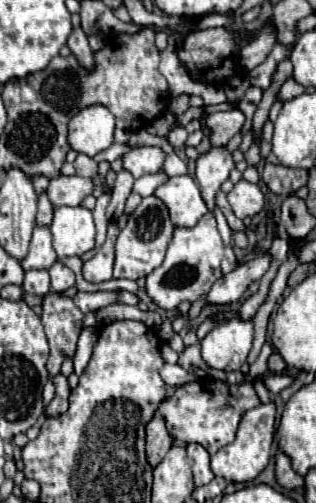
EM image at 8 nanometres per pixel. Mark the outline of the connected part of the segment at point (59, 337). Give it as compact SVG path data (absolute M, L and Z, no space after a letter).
M50 291L42 303L42 325L50 343L48 373L58 375L64 359L76 351L76 341L84 329L84 313L66 295Z

